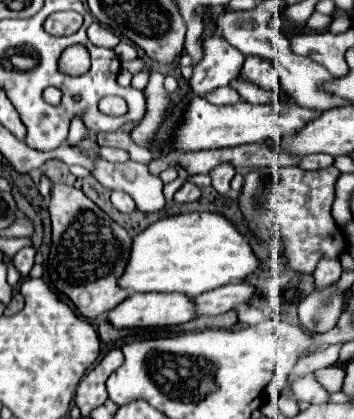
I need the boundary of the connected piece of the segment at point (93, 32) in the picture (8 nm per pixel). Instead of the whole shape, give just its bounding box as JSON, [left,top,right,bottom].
[87,22,120,48]

